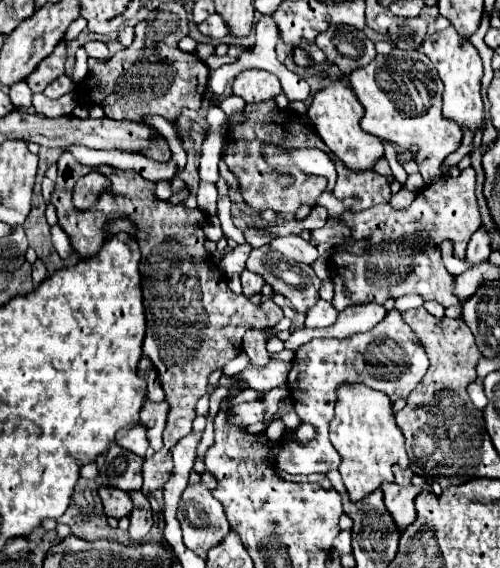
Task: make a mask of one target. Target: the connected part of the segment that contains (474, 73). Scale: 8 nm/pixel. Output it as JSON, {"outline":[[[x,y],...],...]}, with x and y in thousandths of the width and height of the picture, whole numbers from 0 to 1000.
{"outline":[[[900,44],[888,55],[872,55],[868,62],[852,65],[844,90],[852,93],[852,100],[864,107],[864,114],[876,125],[876,136],[888,146],[888,188],[884,188],[884,202],[908,217],[916,217],[920,224],[932,224],[944,234],[968,231],[968,181],[964,181],[964,167],[960,167],[960,150],[964,150],[964,107],[960,97],[952,90],[952,83],[944,76],[936,76],[932,69],[920,69],[920,62],[912,62],[912,51]]]}

